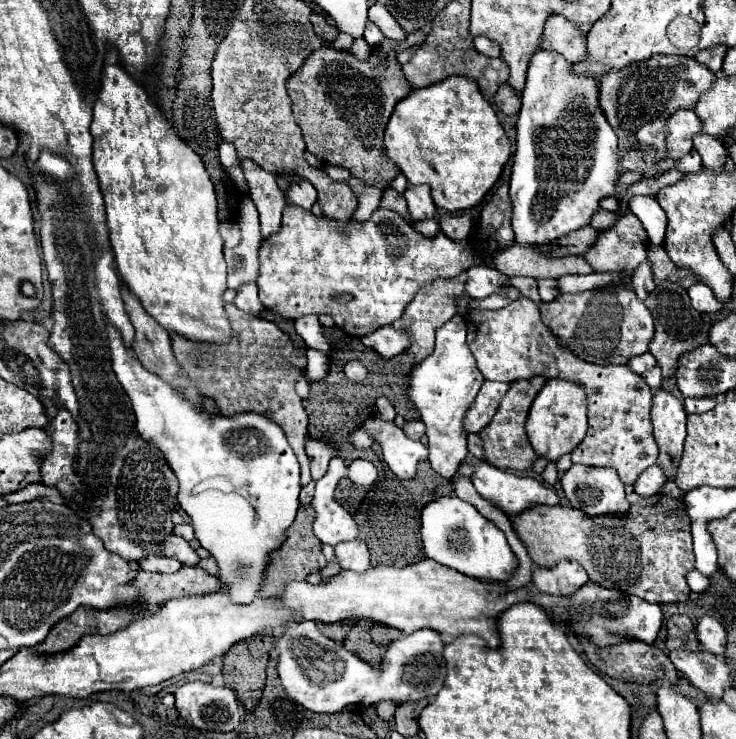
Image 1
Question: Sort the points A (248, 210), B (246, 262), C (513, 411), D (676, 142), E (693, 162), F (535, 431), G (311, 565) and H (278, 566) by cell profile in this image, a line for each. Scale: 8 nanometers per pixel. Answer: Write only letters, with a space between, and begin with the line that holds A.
A B
C
D
E
F
G H

